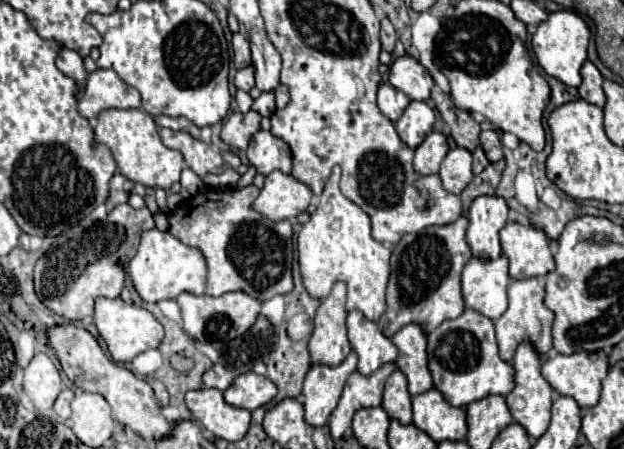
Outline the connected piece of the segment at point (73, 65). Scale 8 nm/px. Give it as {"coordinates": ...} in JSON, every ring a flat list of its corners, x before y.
{"coordinates":[[62,48,60,50,60,54,58,54,58,58,56,58,56,66,66,74,66,76,70,76,70,78,74,78,78,84,80,84,80,94,78,94,78,98,82,96,82,90,84,90,84,82,86,82,86,70,84,70,84,66,82,66,82,56,78,54,78,52,74,52,74,50,68,50,68,48]]}

